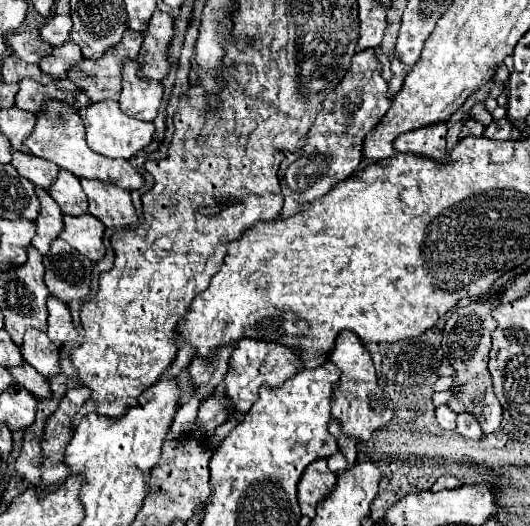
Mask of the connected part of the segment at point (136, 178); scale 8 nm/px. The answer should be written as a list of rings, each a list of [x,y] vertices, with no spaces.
[[[49,102],[47,110],[43,114],[37,114],[37,124],[33,134],[25,140],[27,148],[31,150],[31,154],[55,162],[59,168],[69,170],[71,174],[79,176],[79,178],[87,178],[87,180],[101,180],[101,182],[111,182],[123,190],[137,190],[145,184],[143,176],[127,162],[127,160],[113,160],[113,158],[105,158],[97,152],[93,152],[87,142],[85,142],[85,130],[81,126],[81,118],[79,114],[71,108],[65,106],[63,102]]]

